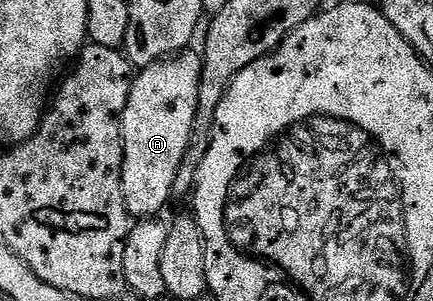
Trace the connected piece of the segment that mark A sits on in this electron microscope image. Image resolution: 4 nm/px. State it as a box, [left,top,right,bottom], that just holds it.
[124,51,203,219]

